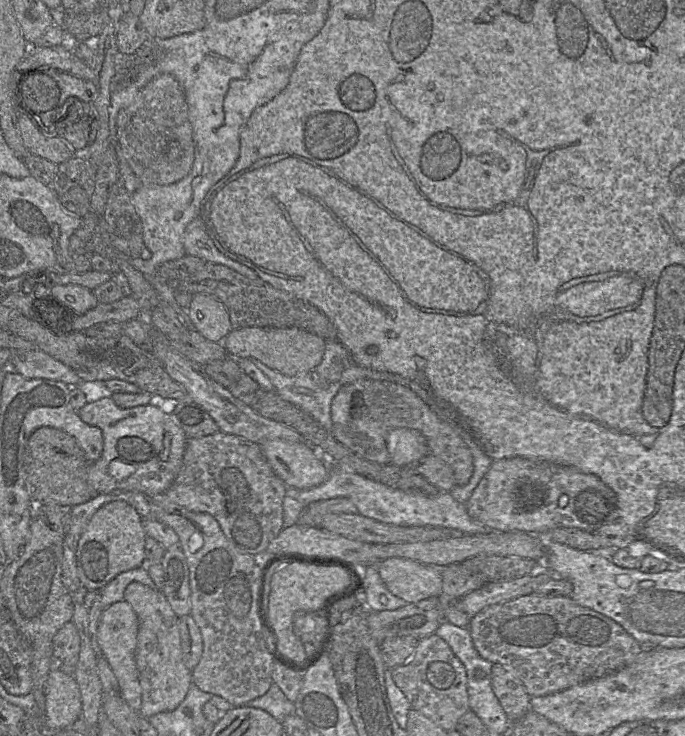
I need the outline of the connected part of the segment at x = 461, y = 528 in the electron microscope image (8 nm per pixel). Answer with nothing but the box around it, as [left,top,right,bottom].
[286,465,493,534]

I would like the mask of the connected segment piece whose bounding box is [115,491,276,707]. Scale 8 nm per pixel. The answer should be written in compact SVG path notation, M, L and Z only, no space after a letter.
M138 491L119 494L118 500L128 502L143 519L169 526L179 537L190 579L190 615L200 629L203 639L202 656L191 671L191 680L201 691L227 700L233 707L241 707L264 696L273 684L272 670L276 660L265 639L259 619L259 590L262 566L258 557L240 553L226 538L217 520L208 513L192 512L172 502L165 493L148 495Z

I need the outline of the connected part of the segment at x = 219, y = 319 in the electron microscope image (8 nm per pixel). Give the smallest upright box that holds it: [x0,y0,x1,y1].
[186,294,233,344]

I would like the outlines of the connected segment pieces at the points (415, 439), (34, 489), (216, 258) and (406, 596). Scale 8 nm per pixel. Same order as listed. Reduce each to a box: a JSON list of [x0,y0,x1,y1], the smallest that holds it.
[[387,428,430,466],[26,426,99,506],[183,217,259,280],[377,558,442,604]]

